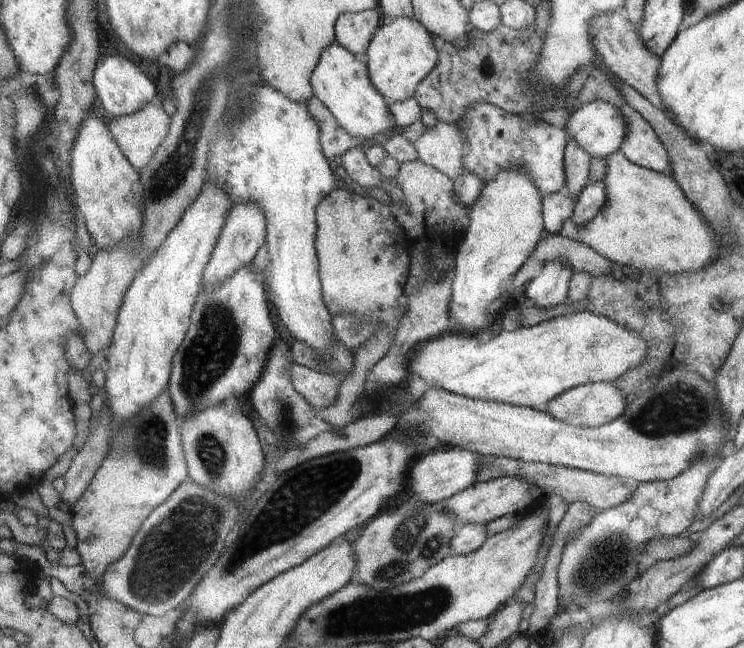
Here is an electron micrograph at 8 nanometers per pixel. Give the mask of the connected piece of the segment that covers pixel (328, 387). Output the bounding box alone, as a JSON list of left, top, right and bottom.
[290,363,342,409]

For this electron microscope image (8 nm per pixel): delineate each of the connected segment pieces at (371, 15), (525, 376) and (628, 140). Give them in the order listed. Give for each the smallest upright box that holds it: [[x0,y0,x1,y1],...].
[[336,9,381,58],[411,311,645,410],[617,103,669,174]]

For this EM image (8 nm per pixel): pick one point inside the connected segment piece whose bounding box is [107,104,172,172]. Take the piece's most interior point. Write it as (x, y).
(140, 135)

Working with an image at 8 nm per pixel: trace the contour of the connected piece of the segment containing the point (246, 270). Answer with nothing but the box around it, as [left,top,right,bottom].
[167,266,277,424]

